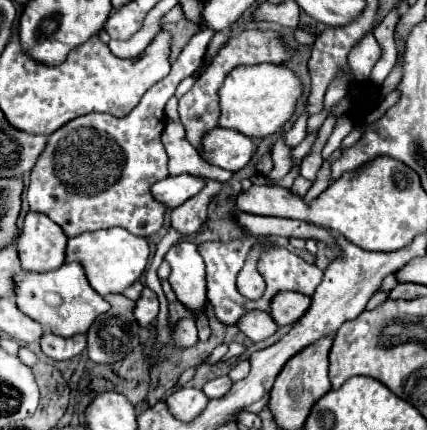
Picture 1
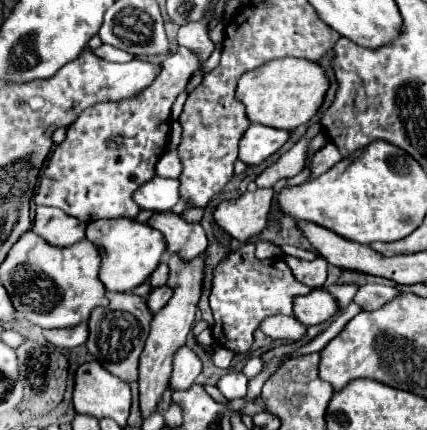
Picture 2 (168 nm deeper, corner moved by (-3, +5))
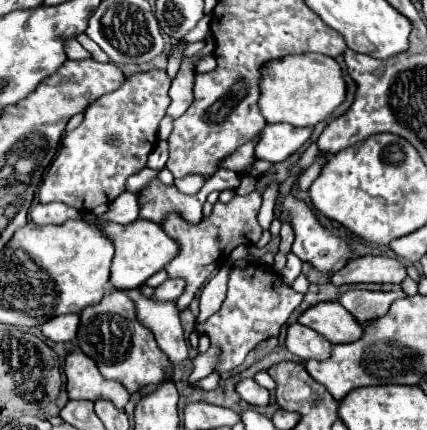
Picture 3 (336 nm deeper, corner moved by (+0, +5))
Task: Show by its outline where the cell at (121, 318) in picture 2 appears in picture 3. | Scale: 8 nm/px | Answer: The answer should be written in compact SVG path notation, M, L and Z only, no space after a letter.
M123 292L105 294L99 304L87 306L81 312L77 340L81 350L95 360L99 372L105 378L123 384L129 394L135 394L145 386L159 386L167 380L169 370L173 370L171 360L157 348L151 332L135 320L131 300L127 300Z

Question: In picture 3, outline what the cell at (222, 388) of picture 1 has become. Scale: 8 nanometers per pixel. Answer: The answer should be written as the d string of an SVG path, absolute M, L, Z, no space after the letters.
M245 378L237 384L237 392L239 396L251 404L251 406L269 406L271 404L271 394L269 390L261 388L253 378Z

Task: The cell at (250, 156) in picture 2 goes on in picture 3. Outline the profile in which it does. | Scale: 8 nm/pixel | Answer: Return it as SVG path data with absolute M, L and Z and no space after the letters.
M267 124L261 130L261 140L255 156L267 162L283 162L295 154L309 138L313 128L295 128L291 124Z

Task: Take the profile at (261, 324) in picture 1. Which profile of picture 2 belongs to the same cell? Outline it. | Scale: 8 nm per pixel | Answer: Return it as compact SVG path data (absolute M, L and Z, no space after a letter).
M268 316L262 320L260 330L274 340L300 340L306 334L306 326L300 324L294 316Z

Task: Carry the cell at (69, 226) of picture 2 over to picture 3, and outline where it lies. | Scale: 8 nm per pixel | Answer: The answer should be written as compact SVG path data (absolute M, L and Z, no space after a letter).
M49 202L49 204L37 204L31 210L31 220L35 224L61 224L69 218L81 218L83 214L77 208L71 208L63 202Z

